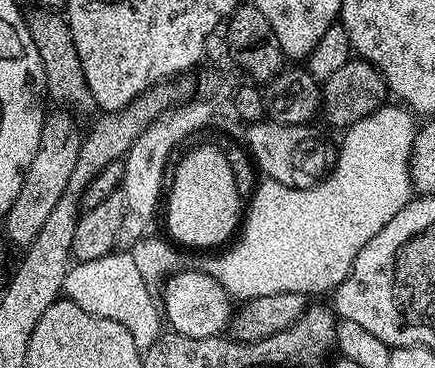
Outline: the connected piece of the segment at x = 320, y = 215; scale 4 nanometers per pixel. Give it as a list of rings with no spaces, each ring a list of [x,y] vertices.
[[[381,107],[346,129],[342,133],[343,145],[339,152],[337,148],[333,167],[318,182],[297,188],[286,188],[269,179],[256,183],[237,239],[223,250],[228,252],[208,255],[211,257],[201,264],[202,271],[217,278],[228,296],[239,302],[265,298],[265,294],[301,294],[310,297],[311,292],[334,293],[336,286],[349,274],[353,258],[357,258],[361,246],[365,246],[369,238],[381,234],[381,230],[393,222],[393,214],[397,214],[397,210],[413,199],[411,151],[417,120],[406,107],[395,107],[399,108]]]

